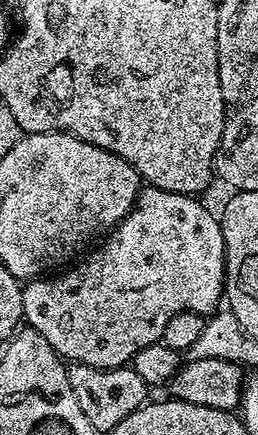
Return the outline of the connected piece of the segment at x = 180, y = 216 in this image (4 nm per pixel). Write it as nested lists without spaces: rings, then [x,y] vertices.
[[[142,187],[133,208],[100,241],[101,248],[74,268],[61,270],[66,272],[34,278],[22,287],[24,323],[36,330],[66,361],[92,368],[123,368],[143,346],[160,341],[163,326],[167,326],[175,314],[193,312],[199,317],[208,317],[208,312],[215,311],[217,303],[223,300],[225,243],[220,219],[197,200],[200,199],[178,192]]]

